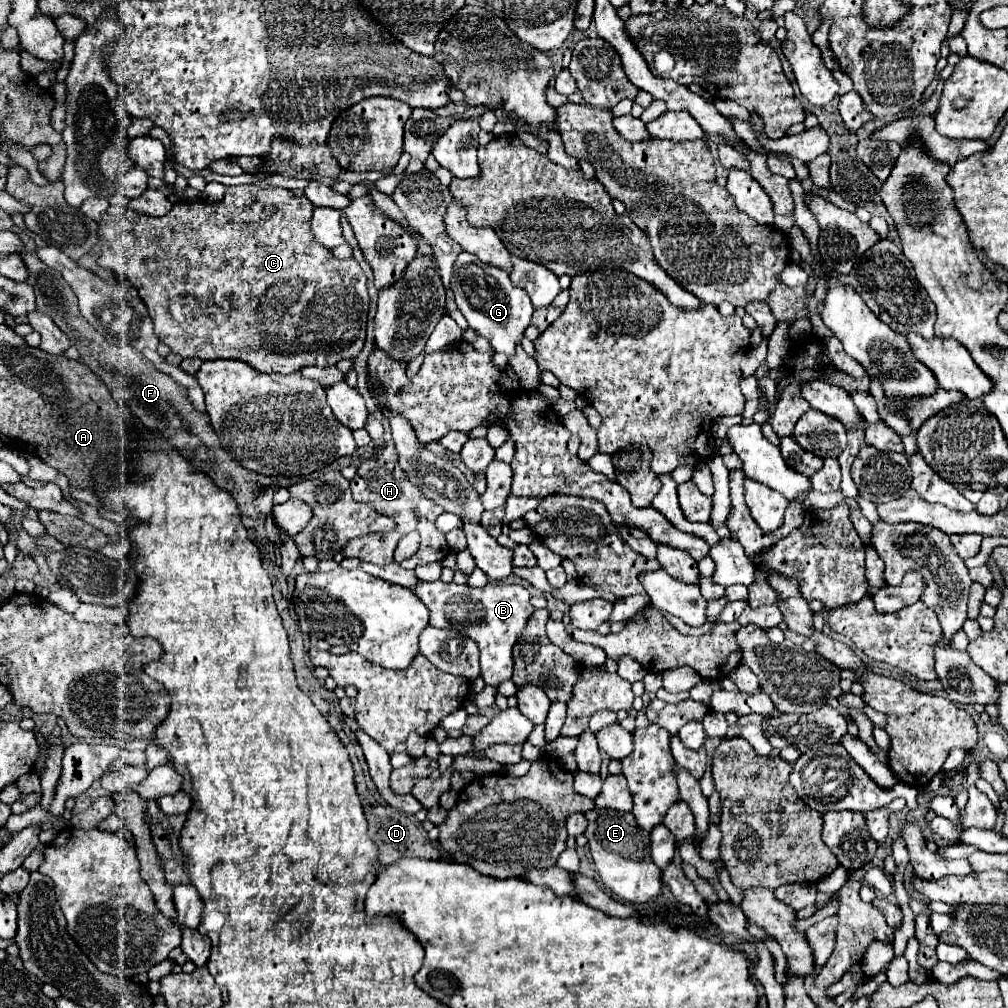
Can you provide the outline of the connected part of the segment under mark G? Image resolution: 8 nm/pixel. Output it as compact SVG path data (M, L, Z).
M459 253L451 273L451 289L455 293L457 307L469 321L469 327L483 335L491 343L493 351L511 357L515 353L515 345L523 339L523 331L527 329L527 323L533 315L529 295L515 287L505 271L483 263L471 253Z

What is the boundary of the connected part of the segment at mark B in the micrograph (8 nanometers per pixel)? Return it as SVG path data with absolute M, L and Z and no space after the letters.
M419 581L413 593L431 611L429 617L431 627L463 631L467 637L477 641L481 649L481 677L487 685L495 687L511 679L513 671L511 649L515 645L515 639L519 637L519 631L523 631L527 617L535 611L529 603L529 591L525 587L487 583L481 589L473 589L469 585L457 585L457 583Z

